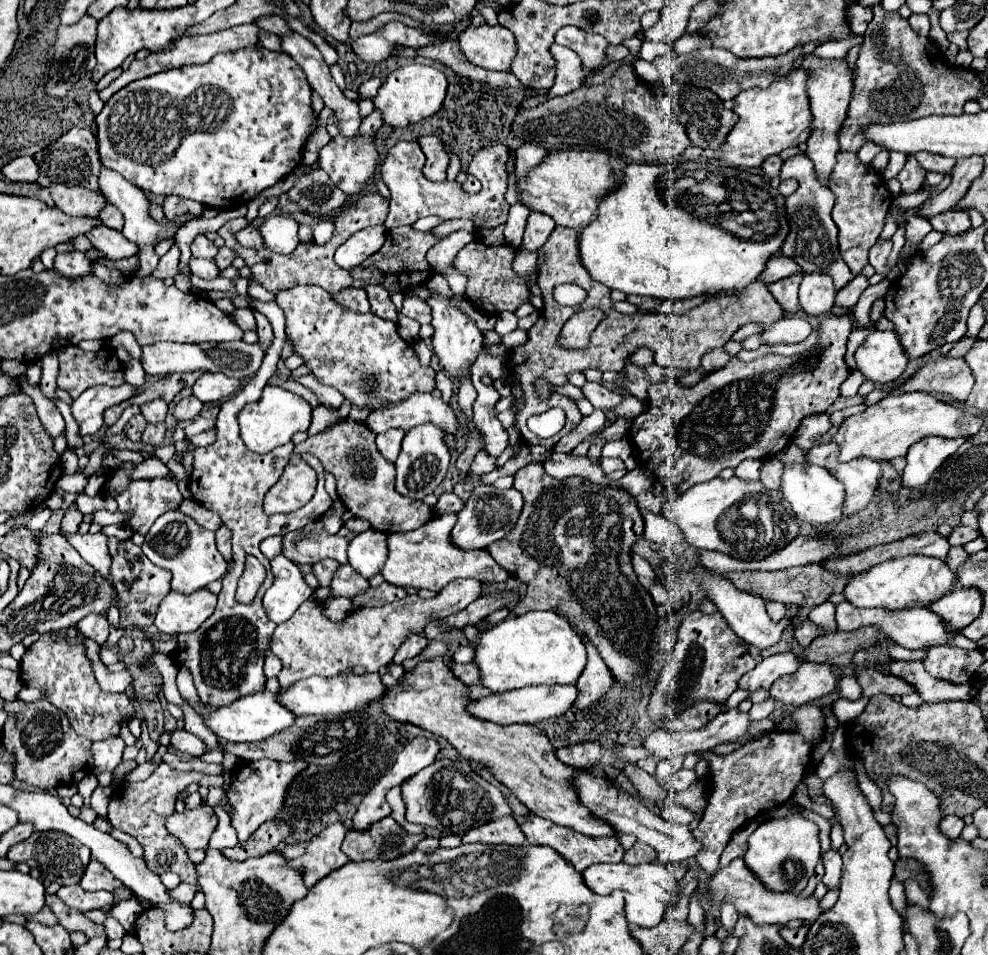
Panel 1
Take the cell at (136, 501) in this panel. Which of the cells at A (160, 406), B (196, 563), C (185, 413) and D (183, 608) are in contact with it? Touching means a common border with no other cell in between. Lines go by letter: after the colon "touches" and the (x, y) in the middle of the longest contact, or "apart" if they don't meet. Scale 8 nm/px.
A: apart
B: touches (158, 517)
C: apart
D: apart

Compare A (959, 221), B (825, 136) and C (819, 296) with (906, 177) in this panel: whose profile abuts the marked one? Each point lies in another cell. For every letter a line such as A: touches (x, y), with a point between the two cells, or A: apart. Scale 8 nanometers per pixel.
A: apart
B: apart
C: apart

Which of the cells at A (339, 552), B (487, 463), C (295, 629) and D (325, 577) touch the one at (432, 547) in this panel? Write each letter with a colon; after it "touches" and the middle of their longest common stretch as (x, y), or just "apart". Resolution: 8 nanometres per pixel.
A: apart
B: apart
C: touches (461, 578)
D: apart

